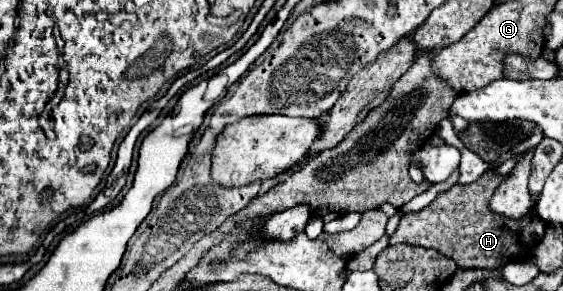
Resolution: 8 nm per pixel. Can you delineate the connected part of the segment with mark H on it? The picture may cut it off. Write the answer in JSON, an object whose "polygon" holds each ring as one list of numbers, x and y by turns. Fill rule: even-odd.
{"polygon":[[489,168,473,184,455,184,451,190,441,192,421,212,403,216,395,234,389,238,389,244,405,242,413,246,437,248,439,252,455,260,459,268,499,268,507,262,529,262,547,228,547,224,535,214,535,202,539,200,539,196,531,196,533,208,521,220,511,220,509,216,491,212,489,200,495,188,505,178,507,176,497,174,495,168]]}

